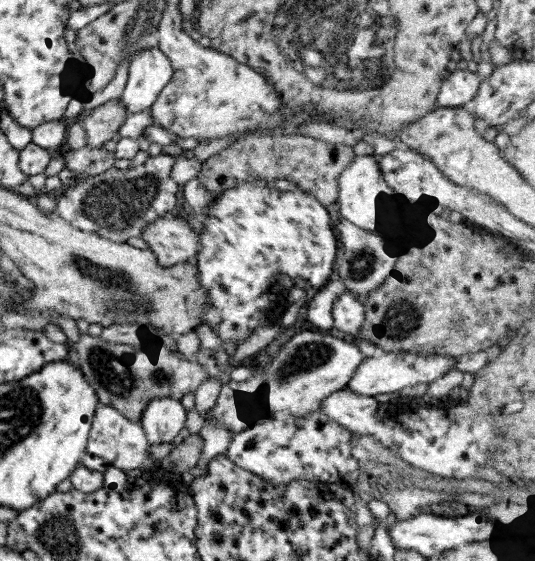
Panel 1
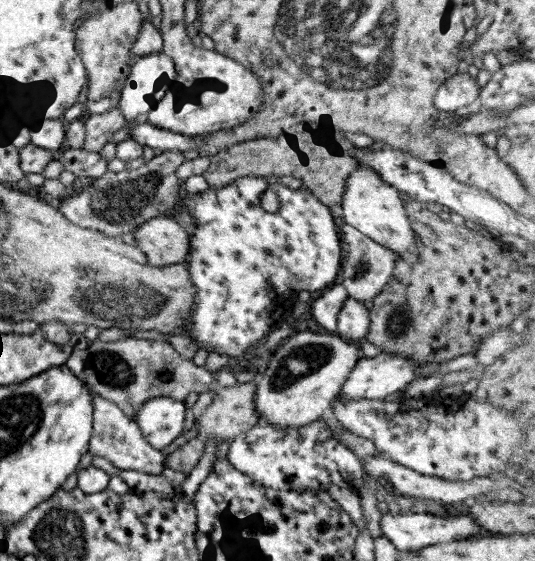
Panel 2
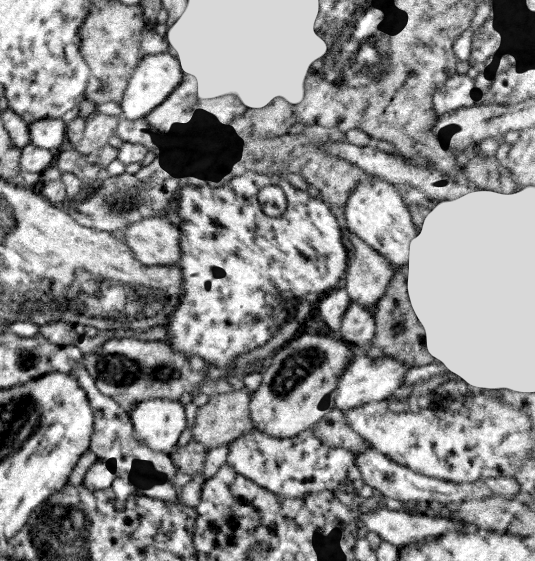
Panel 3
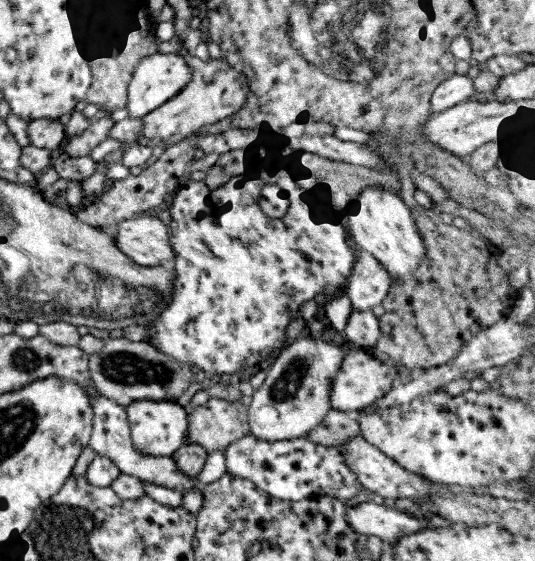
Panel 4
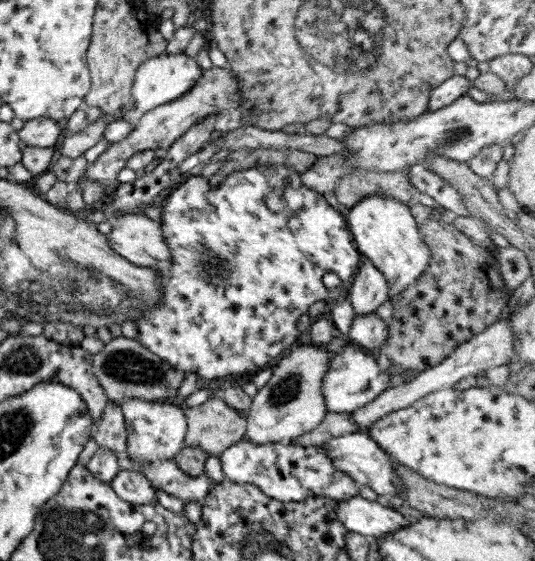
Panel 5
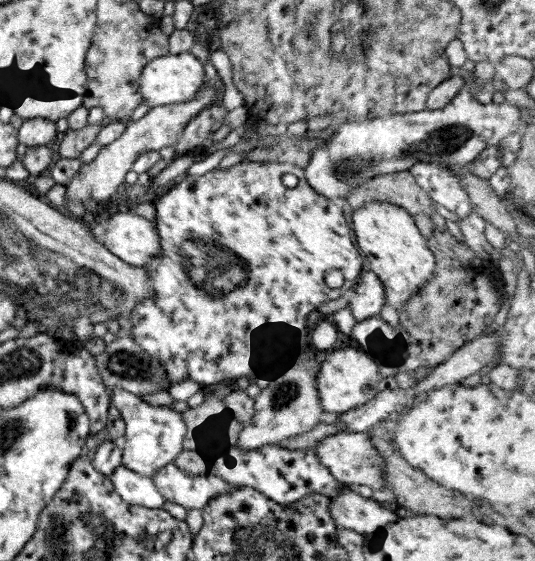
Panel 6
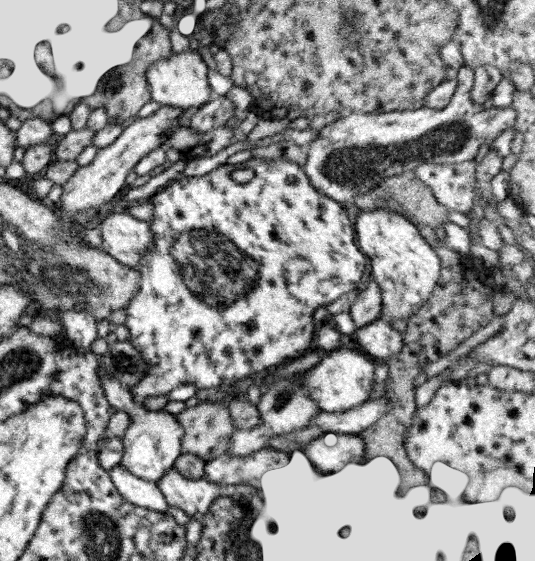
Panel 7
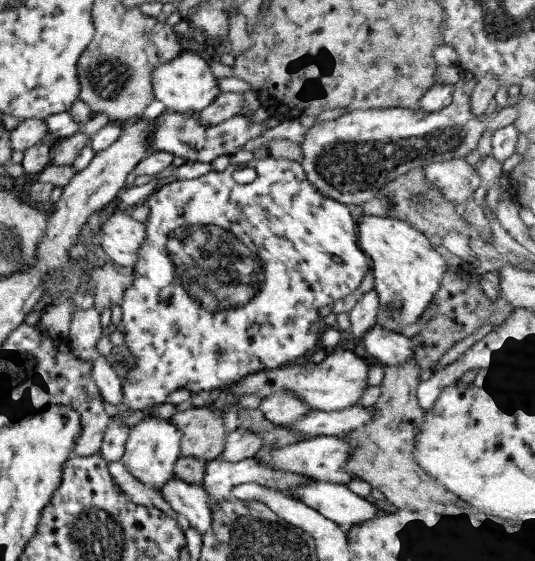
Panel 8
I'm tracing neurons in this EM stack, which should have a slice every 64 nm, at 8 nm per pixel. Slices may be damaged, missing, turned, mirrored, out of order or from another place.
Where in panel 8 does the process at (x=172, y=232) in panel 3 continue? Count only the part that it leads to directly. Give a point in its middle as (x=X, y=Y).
(x=120, y=237)

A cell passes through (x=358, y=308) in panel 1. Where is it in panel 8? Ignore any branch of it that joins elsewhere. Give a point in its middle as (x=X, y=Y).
(x=390, y=348)

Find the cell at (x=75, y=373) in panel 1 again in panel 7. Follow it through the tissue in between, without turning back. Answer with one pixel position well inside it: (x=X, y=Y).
(x=23, y=461)

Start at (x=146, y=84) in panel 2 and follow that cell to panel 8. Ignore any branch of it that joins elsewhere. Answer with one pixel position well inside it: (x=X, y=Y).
(x=185, y=85)

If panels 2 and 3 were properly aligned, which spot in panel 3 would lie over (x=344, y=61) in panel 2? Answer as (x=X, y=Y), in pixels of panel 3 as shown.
(x=344, y=61)

